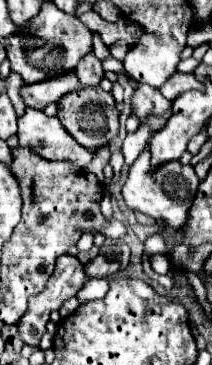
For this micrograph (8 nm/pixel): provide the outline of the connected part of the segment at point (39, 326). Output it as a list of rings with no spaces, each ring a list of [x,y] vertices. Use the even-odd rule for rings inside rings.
[[[64,254],[56,260],[56,268],[46,284],[46,288],[28,300],[28,310],[20,318],[18,328],[20,336],[26,344],[38,346],[42,334],[46,332],[46,322],[50,320],[50,312],[58,310],[64,300],[78,294],[84,286],[84,266],[78,258]]]

